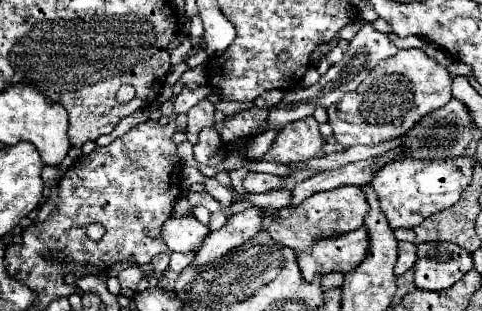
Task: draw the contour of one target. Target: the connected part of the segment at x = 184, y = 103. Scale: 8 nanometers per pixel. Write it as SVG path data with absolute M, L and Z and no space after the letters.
M205 86L199 88L199 90L181 90L175 98L175 104L173 104L173 112L189 112L191 106L195 106L199 100L203 100L211 90L207 90Z

